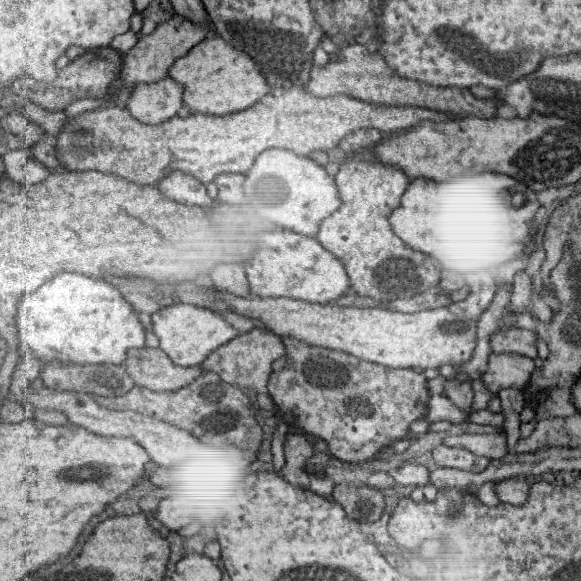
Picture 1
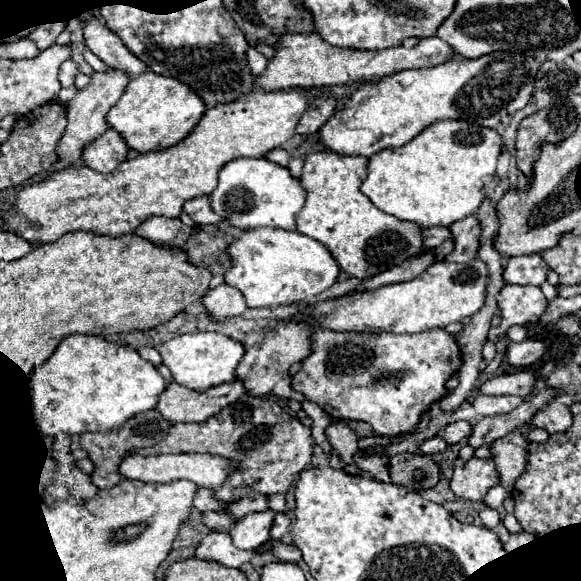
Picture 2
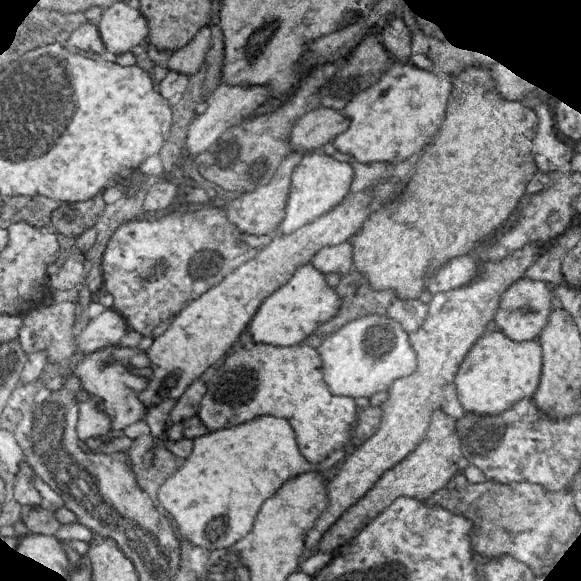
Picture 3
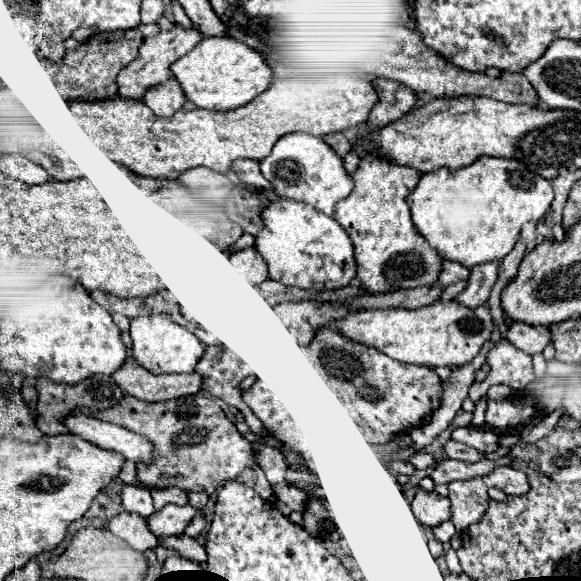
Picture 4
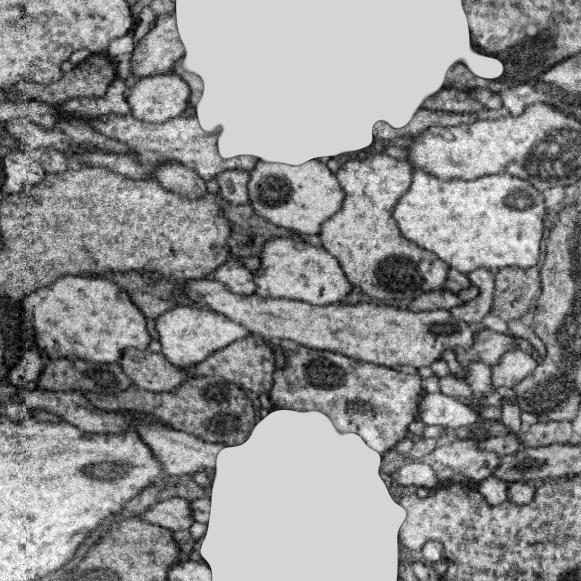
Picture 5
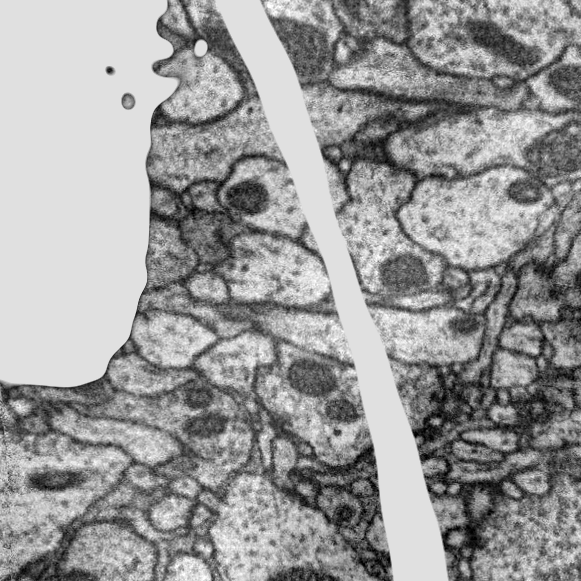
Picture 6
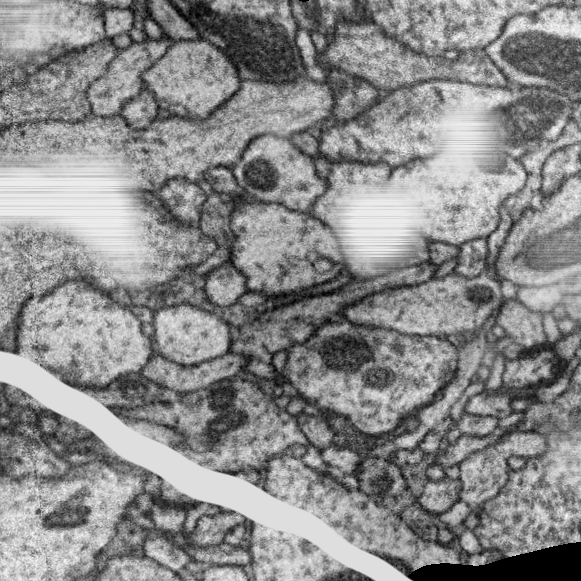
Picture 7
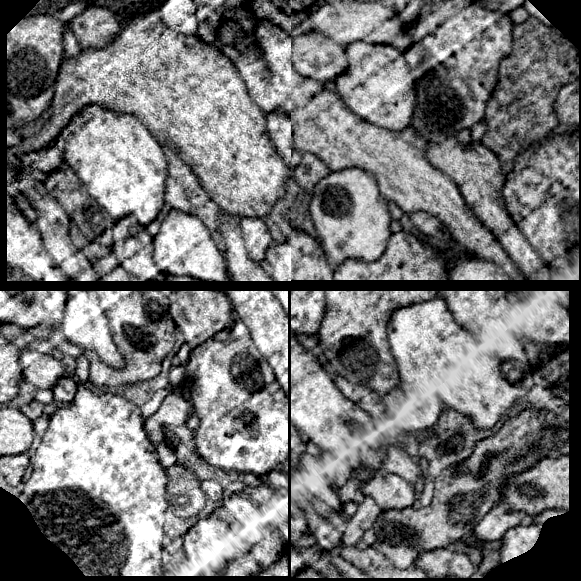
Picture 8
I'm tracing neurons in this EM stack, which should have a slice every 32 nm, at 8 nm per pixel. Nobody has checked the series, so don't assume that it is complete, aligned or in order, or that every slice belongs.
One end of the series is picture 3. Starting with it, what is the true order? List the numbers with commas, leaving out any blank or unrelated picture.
3, 5, 8, 1, 6, 2, 4, 7

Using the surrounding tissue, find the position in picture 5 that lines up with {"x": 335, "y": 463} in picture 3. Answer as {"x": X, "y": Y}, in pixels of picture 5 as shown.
{"x": 398, "y": 148}

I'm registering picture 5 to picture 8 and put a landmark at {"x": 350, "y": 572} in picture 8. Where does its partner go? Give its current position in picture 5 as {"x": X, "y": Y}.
{"x": 538, "y": 456}

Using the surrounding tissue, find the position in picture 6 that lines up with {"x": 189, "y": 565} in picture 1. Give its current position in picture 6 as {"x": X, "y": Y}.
{"x": 180, "y": 568}

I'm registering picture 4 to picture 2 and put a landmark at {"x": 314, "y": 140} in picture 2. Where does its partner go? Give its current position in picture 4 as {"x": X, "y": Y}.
{"x": 380, "y": 136}

